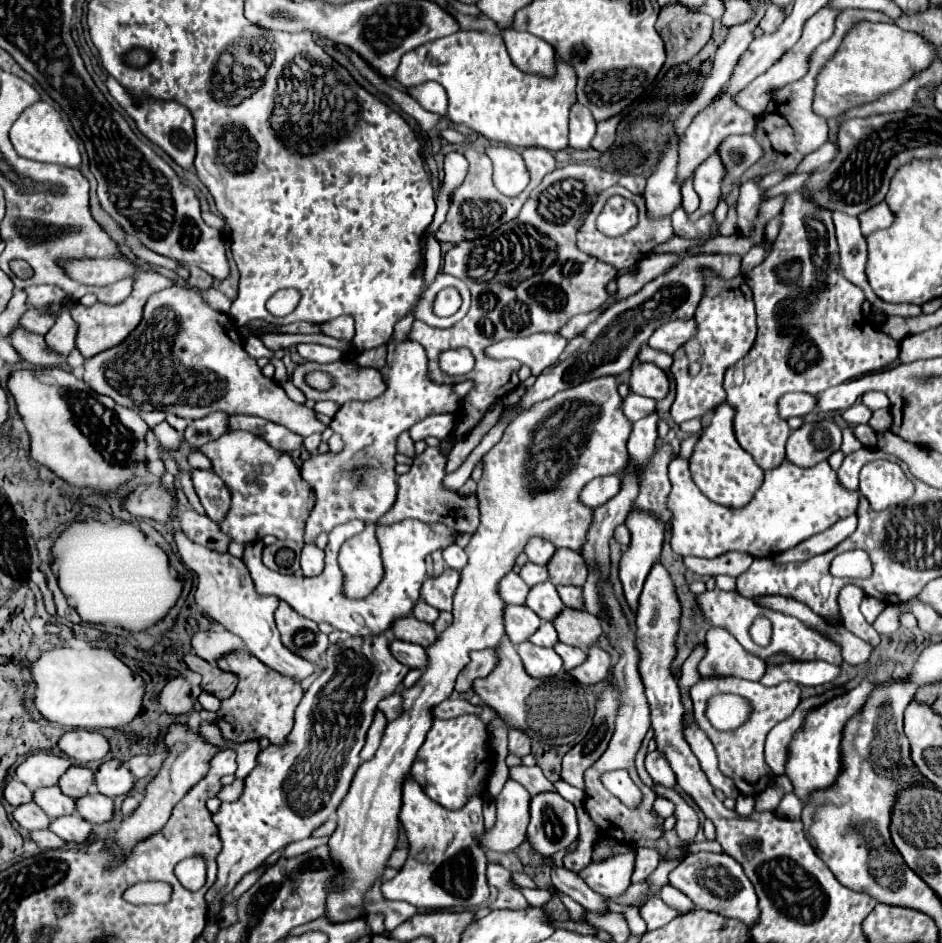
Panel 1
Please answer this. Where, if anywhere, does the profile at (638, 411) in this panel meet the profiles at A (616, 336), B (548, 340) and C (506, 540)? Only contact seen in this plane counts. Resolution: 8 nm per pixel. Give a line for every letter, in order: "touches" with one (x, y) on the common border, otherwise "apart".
A: apart
B: apart
C: touches (623, 412)

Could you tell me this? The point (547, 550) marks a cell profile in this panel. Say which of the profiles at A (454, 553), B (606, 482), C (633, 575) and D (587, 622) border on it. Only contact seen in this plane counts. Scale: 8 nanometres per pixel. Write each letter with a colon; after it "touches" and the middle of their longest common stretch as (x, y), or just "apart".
A: apart
B: apart
C: apart
D: apart

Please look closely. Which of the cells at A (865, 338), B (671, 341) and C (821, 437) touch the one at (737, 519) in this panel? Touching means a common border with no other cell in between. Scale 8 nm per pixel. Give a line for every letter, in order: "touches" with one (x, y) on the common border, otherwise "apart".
A: touches (777, 465)
B: apart
C: touches (802, 466)

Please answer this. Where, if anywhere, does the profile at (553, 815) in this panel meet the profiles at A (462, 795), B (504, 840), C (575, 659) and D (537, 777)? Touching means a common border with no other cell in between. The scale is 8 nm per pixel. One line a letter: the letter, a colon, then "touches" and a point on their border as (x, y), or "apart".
A: apart
B: touches (529, 817)
C: apart
D: touches (544, 792)

